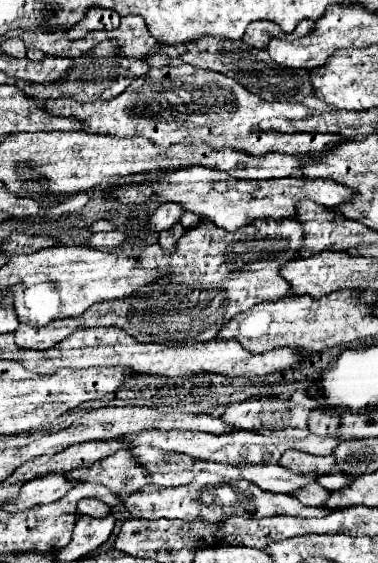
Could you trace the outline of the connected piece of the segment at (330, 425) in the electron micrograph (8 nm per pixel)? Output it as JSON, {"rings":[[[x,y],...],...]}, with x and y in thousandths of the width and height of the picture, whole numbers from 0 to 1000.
{"rings":[[[831,726],[815,741],[820,769],[831,773],[873,773],[889,766],[899,751],[899,737],[884,726]]]}

